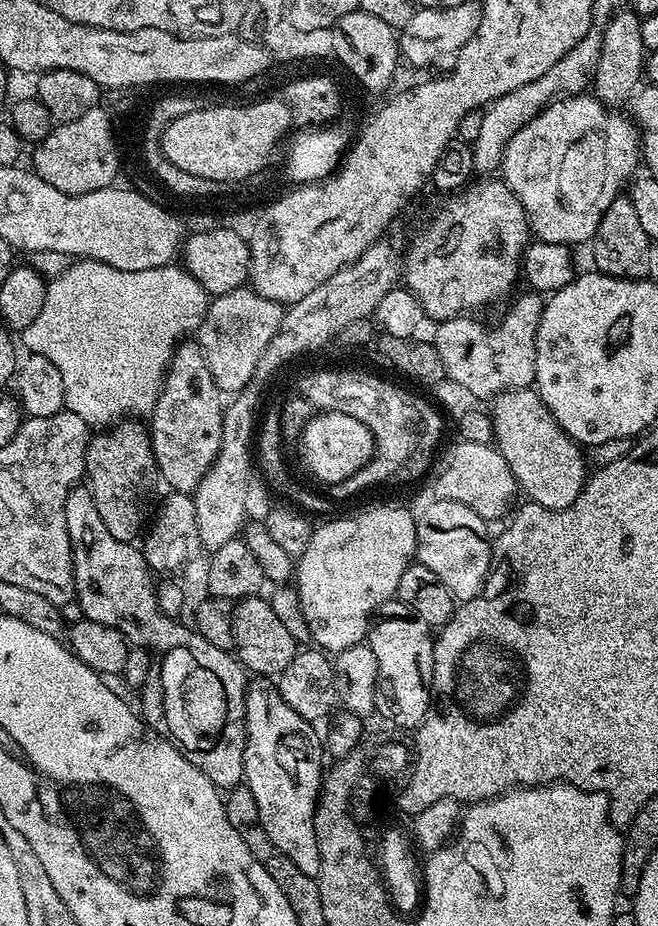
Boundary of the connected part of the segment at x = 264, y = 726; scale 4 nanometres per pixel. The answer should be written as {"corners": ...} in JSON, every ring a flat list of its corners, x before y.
{"corners":[[256,682,246,694,244,725,243,783,258,802,258,818,266,838,302,870,302,874,319,877,320,855,318,838,314,830,316,799,320,782,324,779,326,748,322,736,316,733,317,725,290,710,282,698,279,687,268,682]]}

